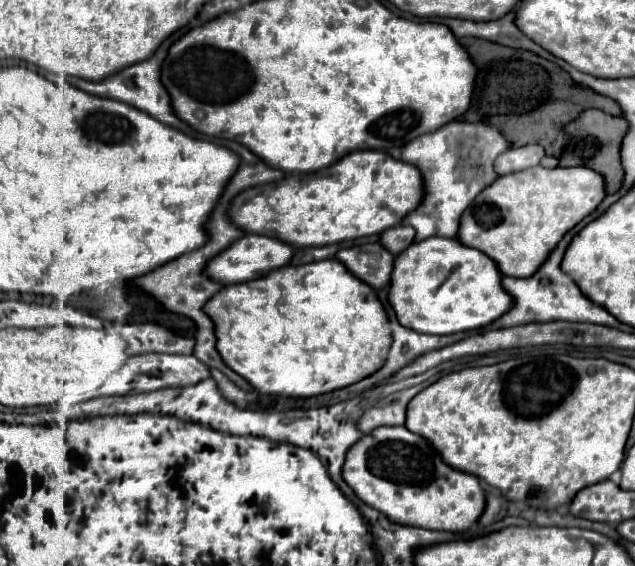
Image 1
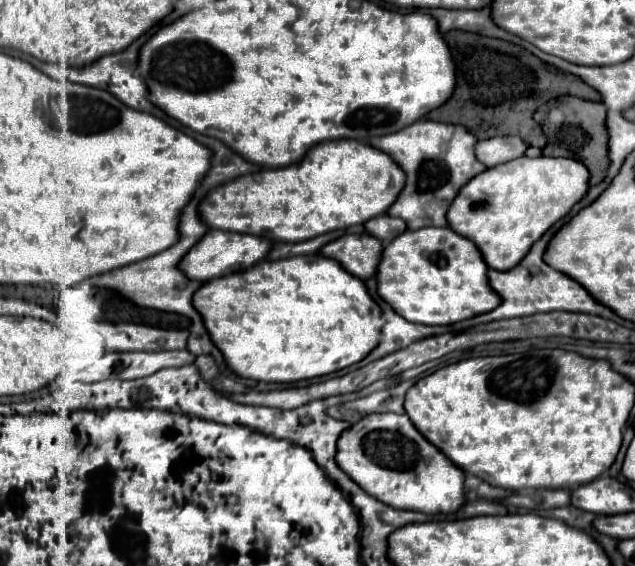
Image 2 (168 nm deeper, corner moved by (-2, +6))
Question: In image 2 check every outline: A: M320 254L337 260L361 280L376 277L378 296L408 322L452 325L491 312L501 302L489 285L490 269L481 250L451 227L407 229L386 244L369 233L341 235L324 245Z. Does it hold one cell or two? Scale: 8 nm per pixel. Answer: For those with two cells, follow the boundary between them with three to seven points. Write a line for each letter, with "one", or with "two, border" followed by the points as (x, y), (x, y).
A: two, border (385, 244), (375, 272), (376, 276)

